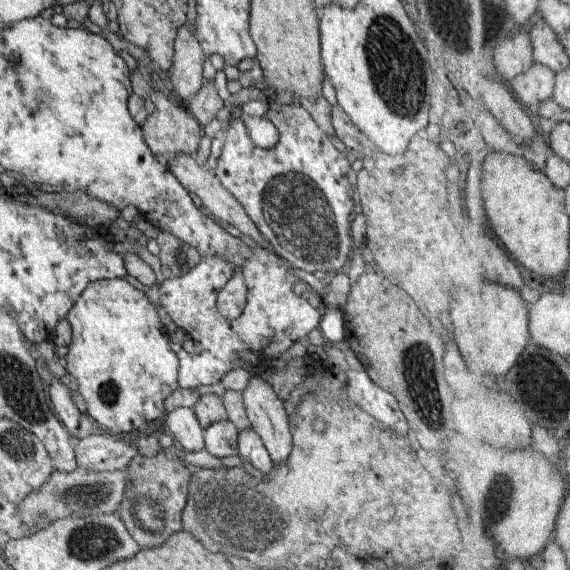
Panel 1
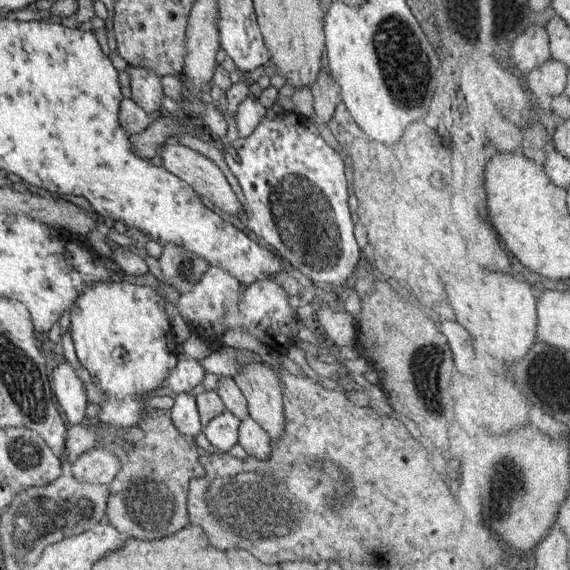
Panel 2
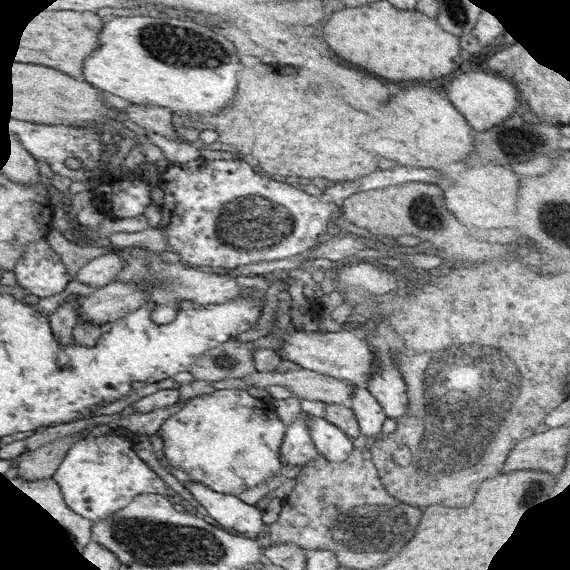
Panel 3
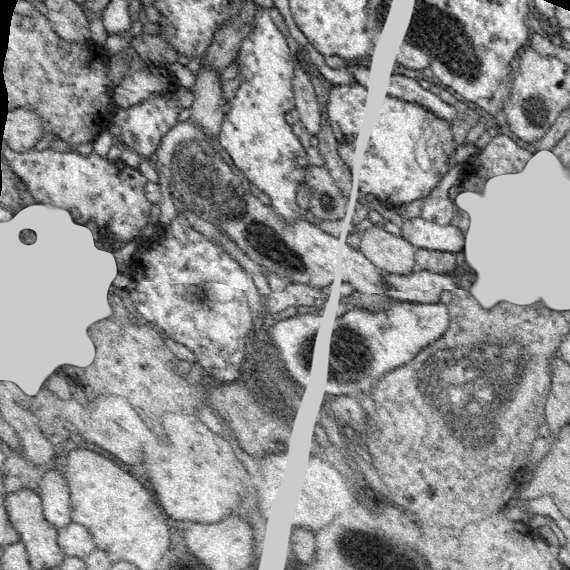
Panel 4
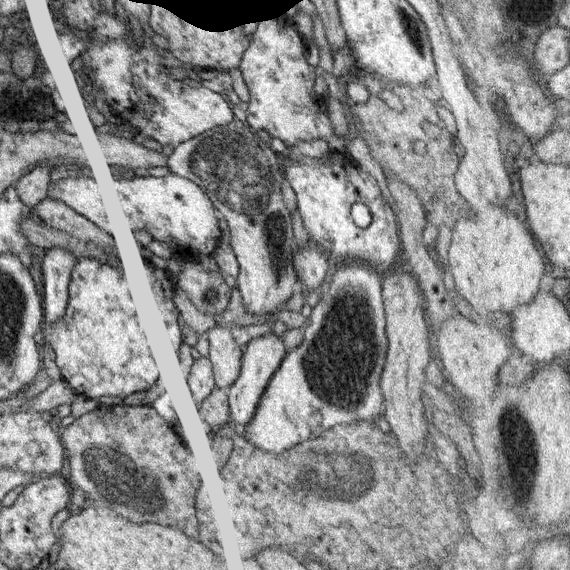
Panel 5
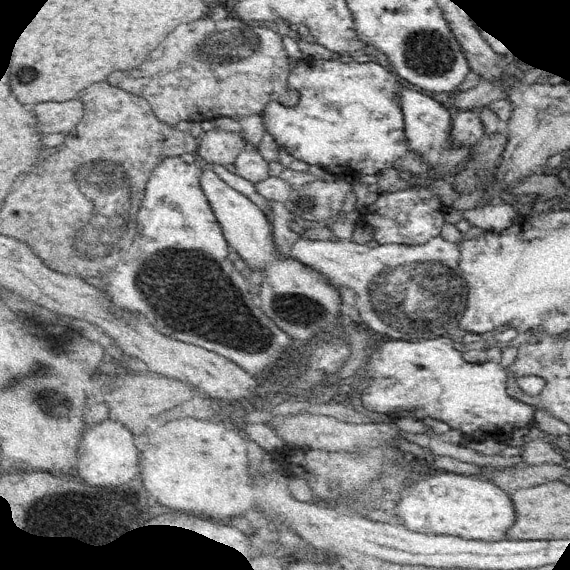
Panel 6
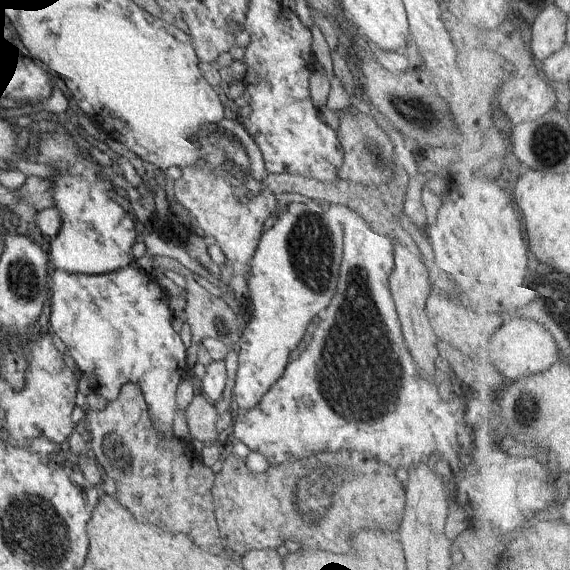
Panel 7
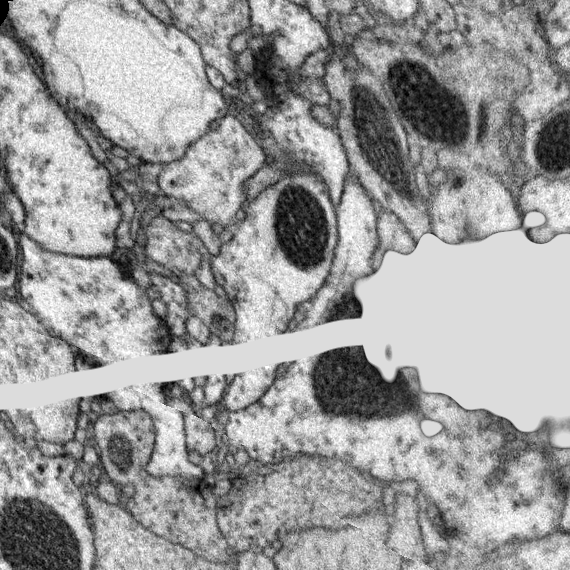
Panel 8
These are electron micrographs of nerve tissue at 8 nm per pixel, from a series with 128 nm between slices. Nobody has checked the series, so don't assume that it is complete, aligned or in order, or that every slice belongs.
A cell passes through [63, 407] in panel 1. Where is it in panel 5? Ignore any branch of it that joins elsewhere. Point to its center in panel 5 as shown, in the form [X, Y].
[57, 267]

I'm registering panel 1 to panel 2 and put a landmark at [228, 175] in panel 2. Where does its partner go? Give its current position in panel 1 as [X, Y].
[223, 177]

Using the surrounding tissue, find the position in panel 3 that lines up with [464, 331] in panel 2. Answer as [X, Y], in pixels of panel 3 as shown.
[425, 173]

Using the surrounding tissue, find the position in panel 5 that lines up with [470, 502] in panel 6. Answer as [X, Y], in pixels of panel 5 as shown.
[368, 4]

